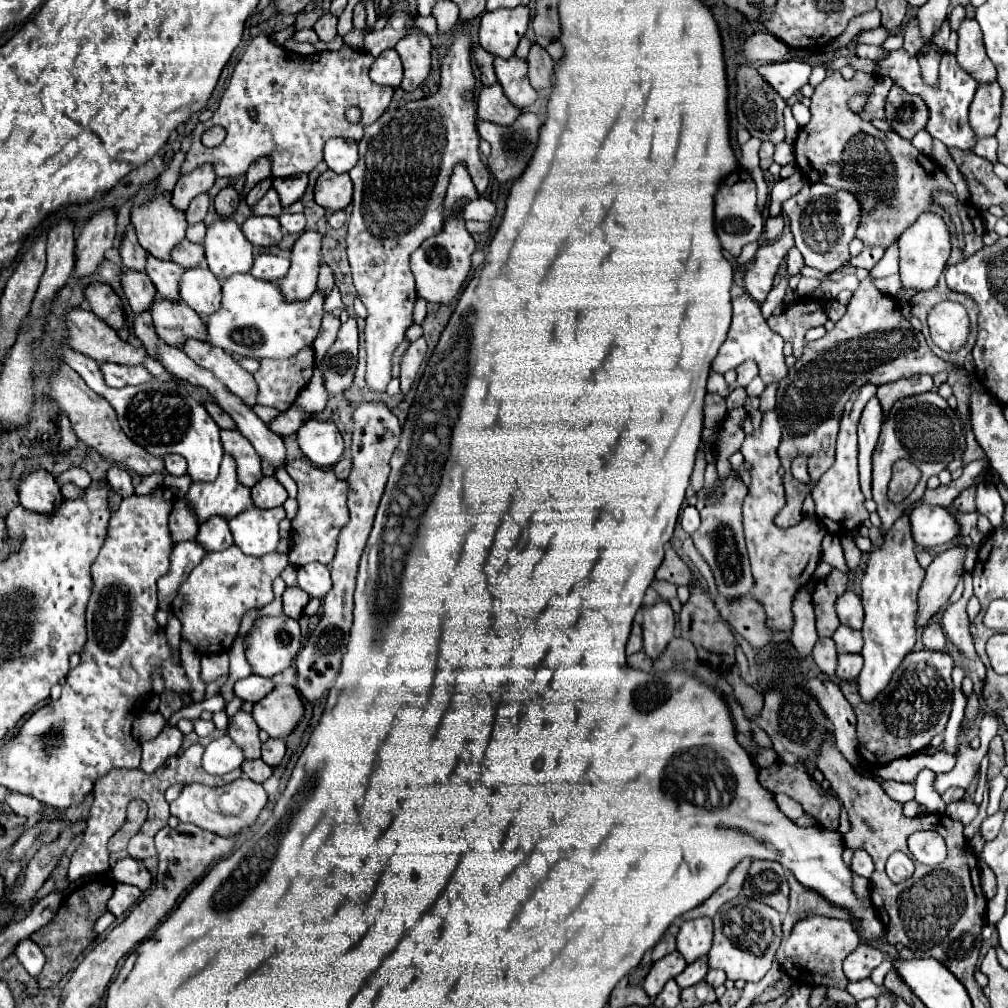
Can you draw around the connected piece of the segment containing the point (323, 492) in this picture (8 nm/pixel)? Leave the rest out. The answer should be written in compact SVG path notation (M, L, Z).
M303 459L289 461L285 469L295 479L297 487L299 487L299 493L297 493L299 511L297 511L297 517L291 521L293 549L289 551L289 563L293 567L303 567L311 561L319 561L319 563L329 565L335 557L337 535L349 519L347 483L339 481L331 469L313 467L309 461L303 461Z

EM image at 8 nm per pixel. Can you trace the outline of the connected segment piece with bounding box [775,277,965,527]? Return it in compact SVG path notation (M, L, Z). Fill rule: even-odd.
M867 277L859 283L853 293L847 313L843 319L835 323L825 337L805 343L803 355L789 367L789 373L777 387L777 409L783 429L783 439L779 445L781 465L785 467L783 485L787 505L775 517L777 527L793 527L801 523L801 505L807 495L811 495L811 487L821 479L821 475L835 461L835 439L839 431L839 419L843 415L843 407L849 401L851 393L865 385L867 381L877 381L877 385L897 381L901 377L911 377L915 373L935 375L941 371L965 371L965 367L955 367L955 363L937 357L921 331L915 331L907 317L903 317L899 303L881 293L873 285L873 277ZM799 453L811 455L809 477L811 485L797 481L789 473L791 459Z

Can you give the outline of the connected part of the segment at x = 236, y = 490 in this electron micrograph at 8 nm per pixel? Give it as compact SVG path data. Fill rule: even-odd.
M223 455L221 471L215 481L191 485L187 501L193 505L199 523L203 523L213 515L231 519L253 505L251 489L239 483L235 459L231 459L231 455Z

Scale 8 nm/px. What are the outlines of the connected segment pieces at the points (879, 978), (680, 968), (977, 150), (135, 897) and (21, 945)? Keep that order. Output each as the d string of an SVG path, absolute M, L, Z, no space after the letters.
M885 959L878 967L876 967L870 976L870 979L875 984L882 984L884 977L892 969L892 962L888 959Z
M679 951L669 953L667 957L653 963L649 975L645 977L643 989L647 991L649 997L655 997L663 989L663 985L669 979L675 979L679 973L683 973L685 967L687 967L687 961L683 959L683 955L679 955Z
M991 135L991 137L979 139L979 141L975 143L975 147L971 149L971 153L981 155L981 157L985 157L985 159L989 159L989 161L995 161L995 159L997 159L997 149L998 141Z
M113 881L113 897L109 899L107 903L107 911L113 913L115 917L121 917L131 905L135 905L141 897L141 891L133 885L127 885L127 883L119 883L119 881Z
M29 937L17 943L17 947L15 947L15 957L19 959L19 963L21 963L21 965L29 971L29 975L33 975L33 977L37 977L37 975L41 973L43 963L45 963L45 957L43 957L43 953L39 951L37 943L35 943L33 939L29 939Z

